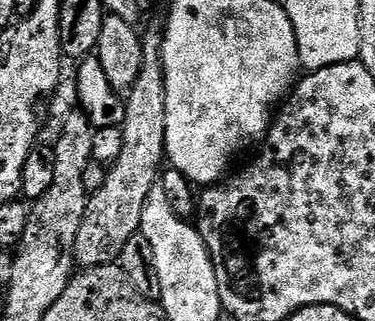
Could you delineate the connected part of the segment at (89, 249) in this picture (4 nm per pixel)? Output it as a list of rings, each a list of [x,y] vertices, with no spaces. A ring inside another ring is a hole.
[[[146,31],[141,41],[143,66],[139,78],[124,97],[125,120],[120,126],[123,150],[114,164],[107,168],[103,186],[90,195],[79,234],[75,238],[73,259],[81,268],[94,268],[120,261],[123,246],[127,246],[128,240],[141,231],[143,206],[147,206],[151,190],[158,187],[159,177],[167,160],[167,86],[165,67],[161,61],[162,39],[160,31]]]

